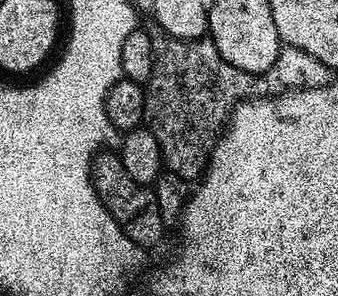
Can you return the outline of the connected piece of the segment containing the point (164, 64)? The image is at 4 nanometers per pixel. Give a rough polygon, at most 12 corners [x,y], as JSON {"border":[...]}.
{"border":[[160,33],[144,123],[164,167],[204,174],[264,79],[207,38]]}

